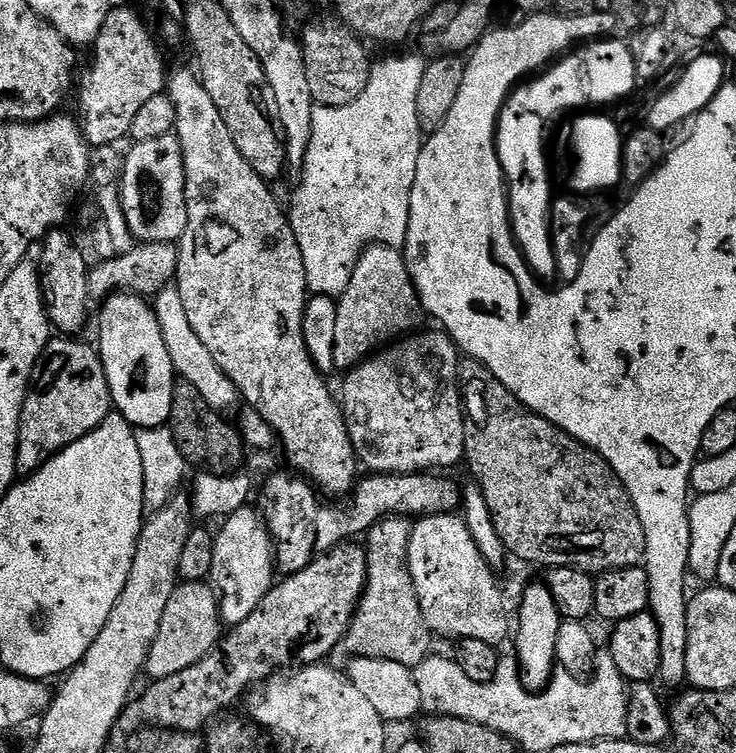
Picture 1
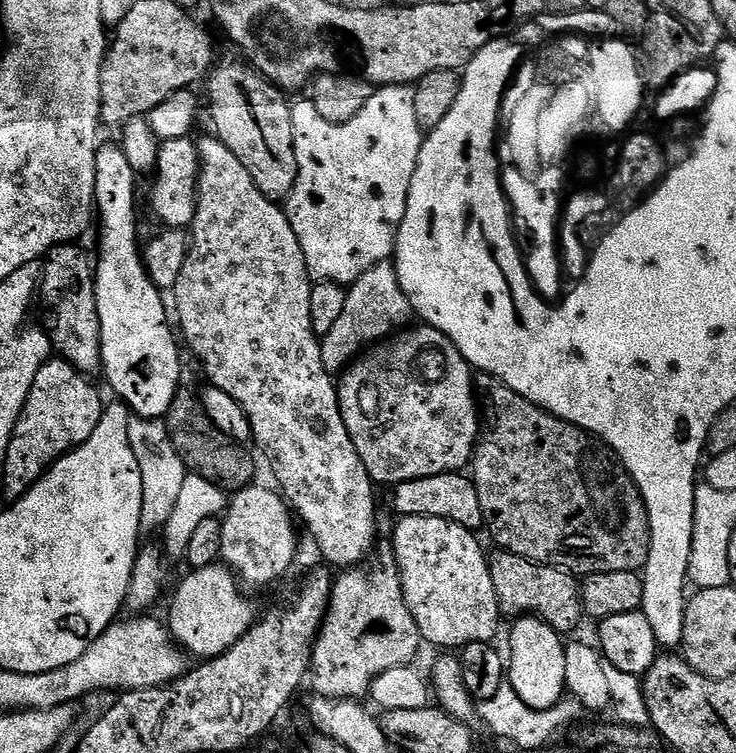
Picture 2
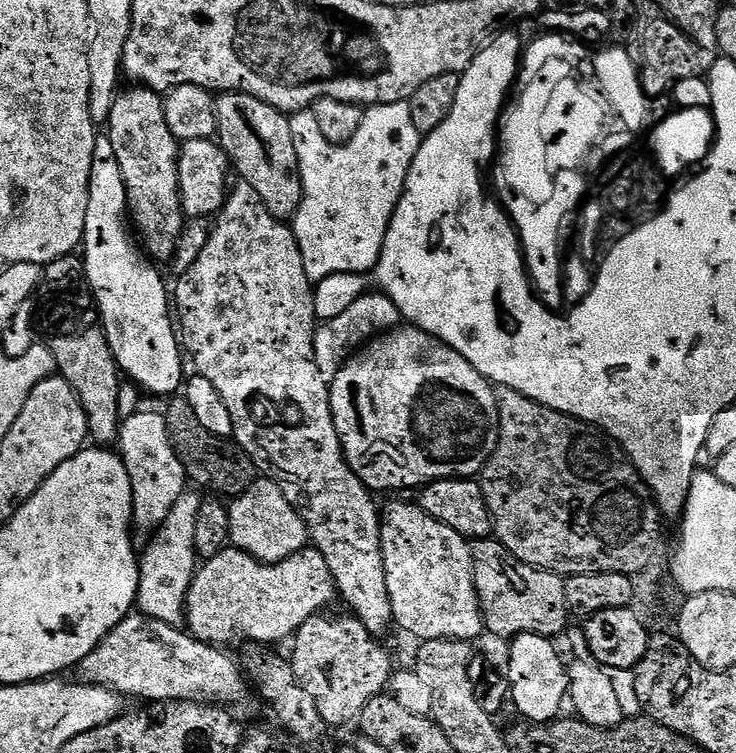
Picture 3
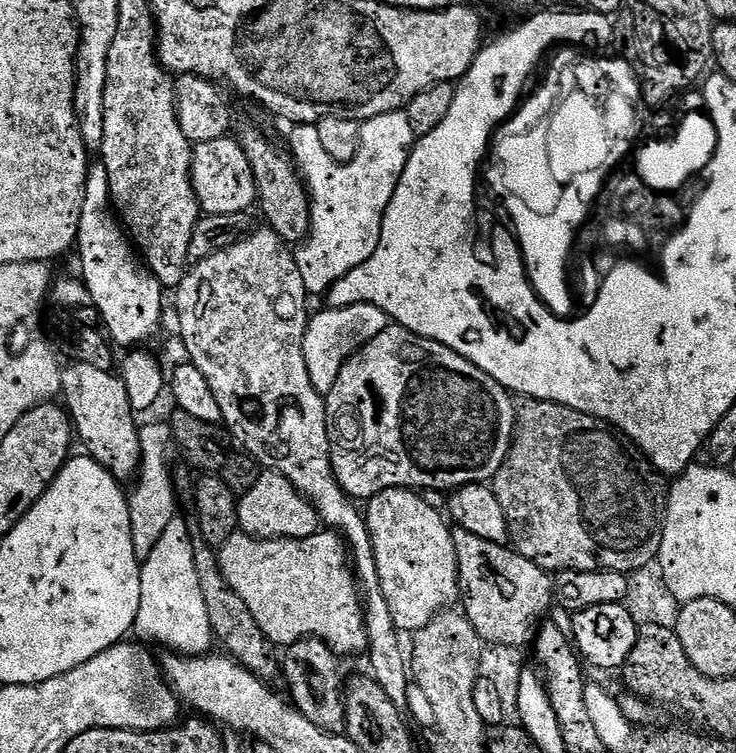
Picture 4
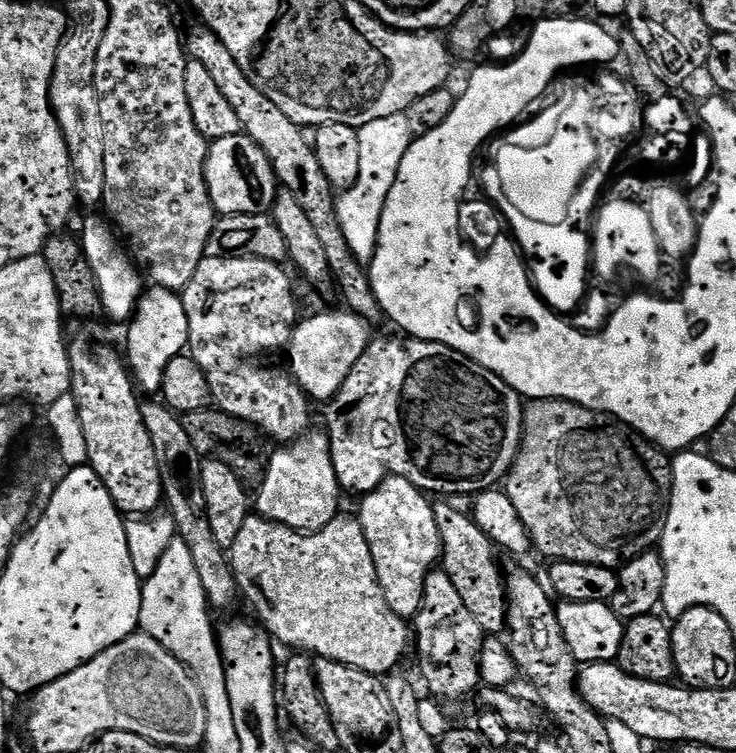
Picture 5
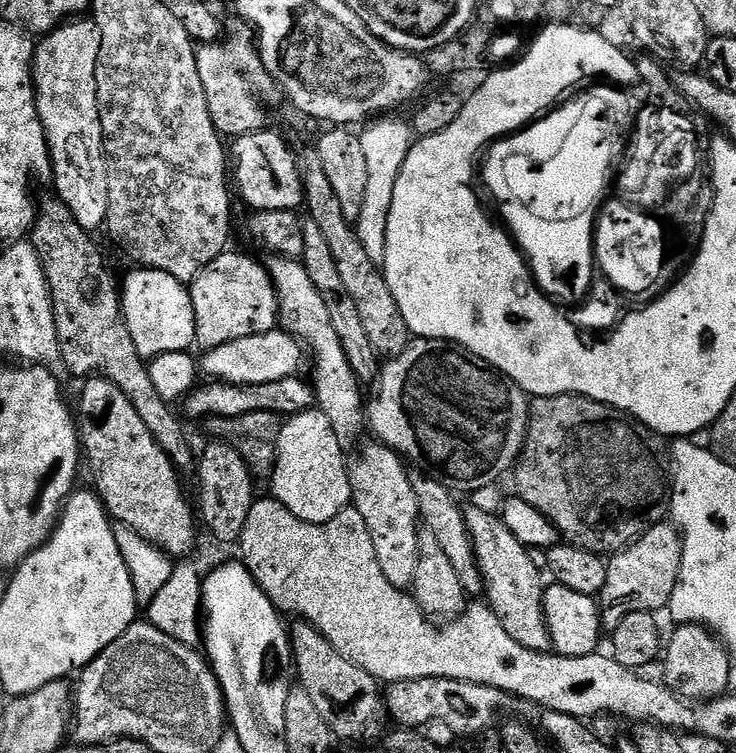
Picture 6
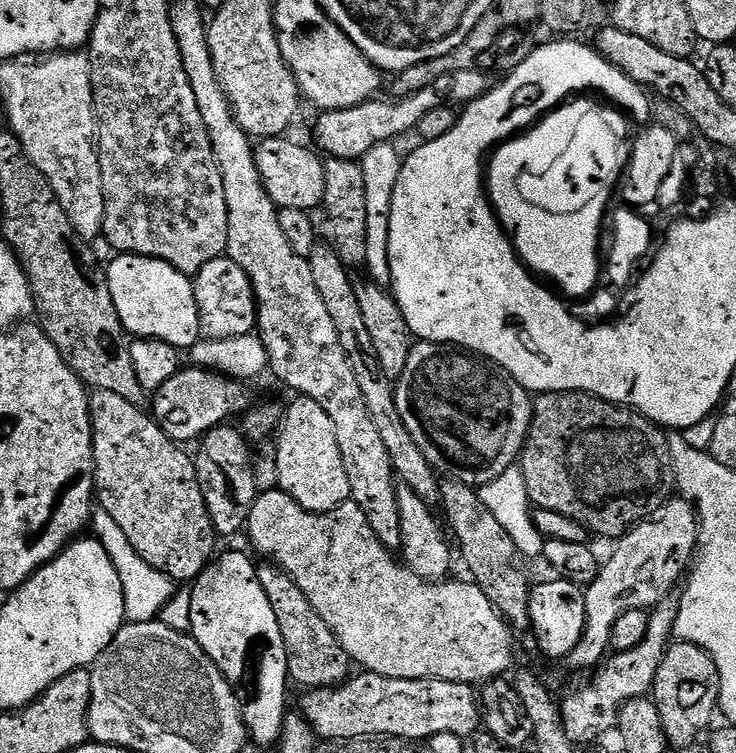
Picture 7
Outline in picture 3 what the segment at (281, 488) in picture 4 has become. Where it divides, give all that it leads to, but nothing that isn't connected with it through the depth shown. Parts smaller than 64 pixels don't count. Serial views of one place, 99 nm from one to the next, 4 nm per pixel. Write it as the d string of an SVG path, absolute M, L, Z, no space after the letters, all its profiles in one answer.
M258 478L228 504L230 544L263 564L277 564L309 547L304 519L290 506L286 494L270 478Z

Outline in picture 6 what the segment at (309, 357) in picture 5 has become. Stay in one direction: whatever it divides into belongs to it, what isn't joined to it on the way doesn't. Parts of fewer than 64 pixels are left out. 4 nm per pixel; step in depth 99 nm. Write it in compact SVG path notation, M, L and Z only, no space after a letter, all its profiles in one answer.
M283 330L236 338L233 342L207 349L199 359L198 368L209 379L232 385L262 385L297 375L301 370L303 345L295 336Z

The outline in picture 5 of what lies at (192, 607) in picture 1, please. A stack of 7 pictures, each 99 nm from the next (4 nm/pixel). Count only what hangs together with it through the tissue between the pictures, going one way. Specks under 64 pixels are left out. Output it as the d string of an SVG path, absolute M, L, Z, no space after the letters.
M250 514L246 522L242 522L242 530L238 530L238 538L234 538L230 549L230 559L232 562L232 573L236 576L236 586L241 597L244 596L252 603L252 608L256 611L255 619L259 621L269 637L281 640L284 644L289 644L292 650L303 650L308 654L315 654L319 658L330 658L334 662L342 662L346 666L354 666L363 672L370 672L374 676L383 677L393 671L396 664L404 655L410 652L410 624L407 619L394 610L386 602L382 594L382 586L376 577L374 570L374 558L370 554L370 546L366 546L366 534L362 530L359 519L355 515L344 516L338 514L322 530L317 532L300 532L296 528L287 528L284 524L279 524L276 520L267 520L265 516Z

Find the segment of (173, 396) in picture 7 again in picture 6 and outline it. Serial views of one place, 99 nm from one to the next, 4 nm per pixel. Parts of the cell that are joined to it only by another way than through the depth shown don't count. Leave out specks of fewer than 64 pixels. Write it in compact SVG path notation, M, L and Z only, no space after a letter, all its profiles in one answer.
M299 375L280 378L278 381L265 382L262 385L232 385L221 382L208 382L203 386L197 386L188 393L183 401L183 415L200 416L199 418L211 418L214 416L237 416L238 414L250 414L251 412L273 412L281 418L297 416L303 412L313 411L317 407L315 391L307 379L300 380Z

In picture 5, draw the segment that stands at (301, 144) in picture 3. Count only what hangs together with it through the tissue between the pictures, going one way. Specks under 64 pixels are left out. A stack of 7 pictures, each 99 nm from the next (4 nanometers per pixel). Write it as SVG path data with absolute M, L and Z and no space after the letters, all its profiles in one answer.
M402 112L390 118L378 118L378 122L370 122L358 131L362 142L362 170L358 170L356 181L339 193L336 213L352 253L361 262L371 262L376 253L386 198L398 178L398 166L402 166L402 158L406 158L406 150L410 150L414 137L408 117Z

